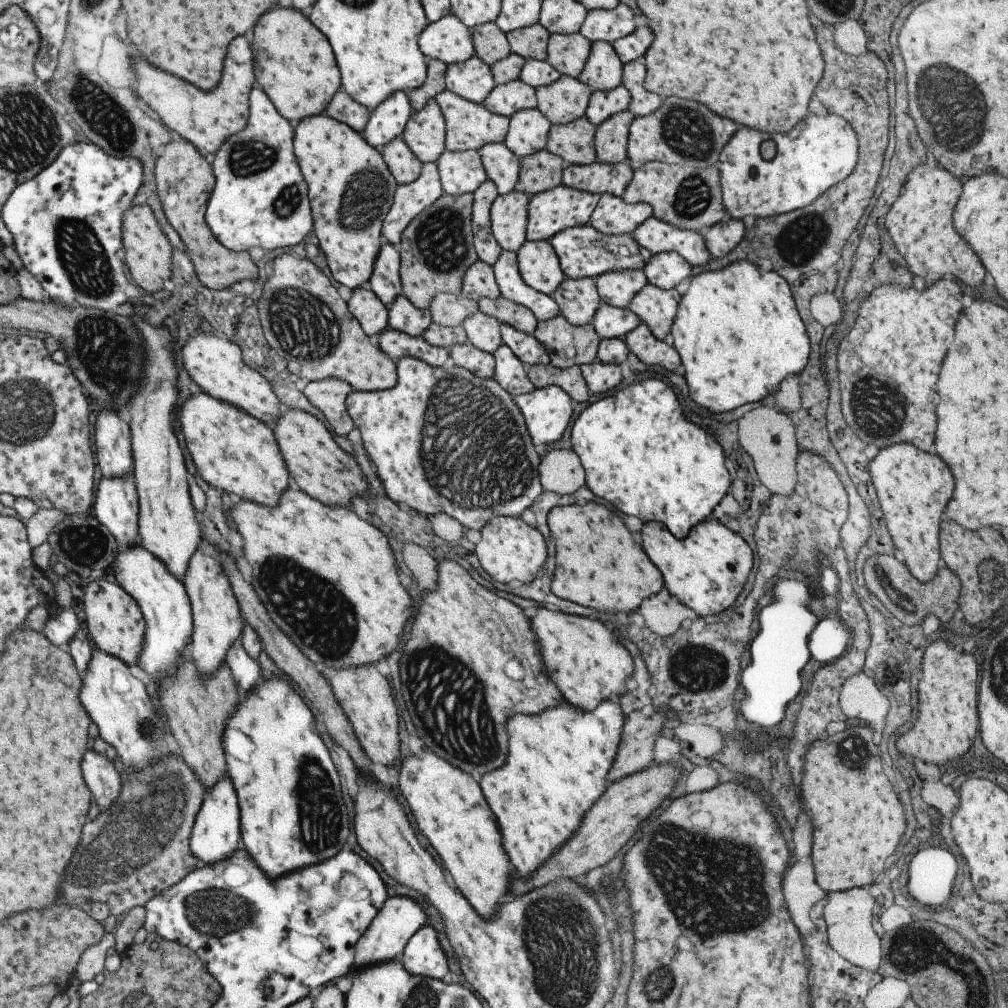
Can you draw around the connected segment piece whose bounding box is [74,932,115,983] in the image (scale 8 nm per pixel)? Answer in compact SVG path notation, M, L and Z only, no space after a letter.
M104 933L102 940L94 946L83 951L81 959L74 973L81 982L91 981L99 972L105 972L104 960L106 960L106 952L115 946L114 933Z

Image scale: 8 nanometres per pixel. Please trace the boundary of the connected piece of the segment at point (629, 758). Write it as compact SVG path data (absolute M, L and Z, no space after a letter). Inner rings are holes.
M637 710L627 716L621 743L609 771L610 783L654 764L654 743L666 725L667 718L657 711L646 715Z

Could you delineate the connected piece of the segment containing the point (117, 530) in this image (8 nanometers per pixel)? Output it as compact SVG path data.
M130 471L127 475L119 477L102 477L96 488L96 501L92 508L94 509L96 518L110 529L114 538L121 548L130 545L140 545L138 511L139 498L135 485L134 473Z

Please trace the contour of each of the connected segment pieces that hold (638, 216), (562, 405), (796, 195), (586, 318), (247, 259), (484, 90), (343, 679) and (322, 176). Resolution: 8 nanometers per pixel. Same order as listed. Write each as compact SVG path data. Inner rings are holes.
M601 194L589 224L607 235L633 233L644 221L654 216L648 203L628 204L622 197Z
M559 386L535 388L513 397L522 411L533 443L552 444L564 436L574 408L572 398Z
M827 113L825 116L808 114L804 120L798 122L798 126L790 134L776 134L774 141L777 145L777 155L767 161L760 154L760 146L764 140L770 140L770 138L774 136L766 132L758 132L754 128L740 126L740 130L720 151L718 162L720 184L728 218L743 220L745 216L750 215L758 220L758 218L771 217L805 207L831 186L836 186L848 178L858 160L859 140L855 130L845 118L834 113Z
M565 277L552 296L559 306L560 314L578 326L593 322L593 316L602 301L593 278Z
M175 136L161 148L155 164L155 178L166 218L187 246L197 277L208 288L219 291L245 278L250 280L257 278L259 269L248 251L233 251L226 248L207 225L205 212L216 179L213 166L191 142Z
M478 55L471 56L468 60L459 63L452 63L447 66L445 72L445 88L456 93L466 100L483 104L490 91L495 87L495 80L488 66Z
M374 666L348 667L345 669L324 668L322 673L331 684L344 714L355 730L365 756L374 764L392 767L400 758L400 737L398 737L398 715L390 682Z
M325 112L303 118L294 131L293 151L307 182L314 216L314 234L336 282L351 289L365 286L374 270L380 246L381 226L397 189L397 180L386 166L380 149L370 146L362 132L354 130Z

